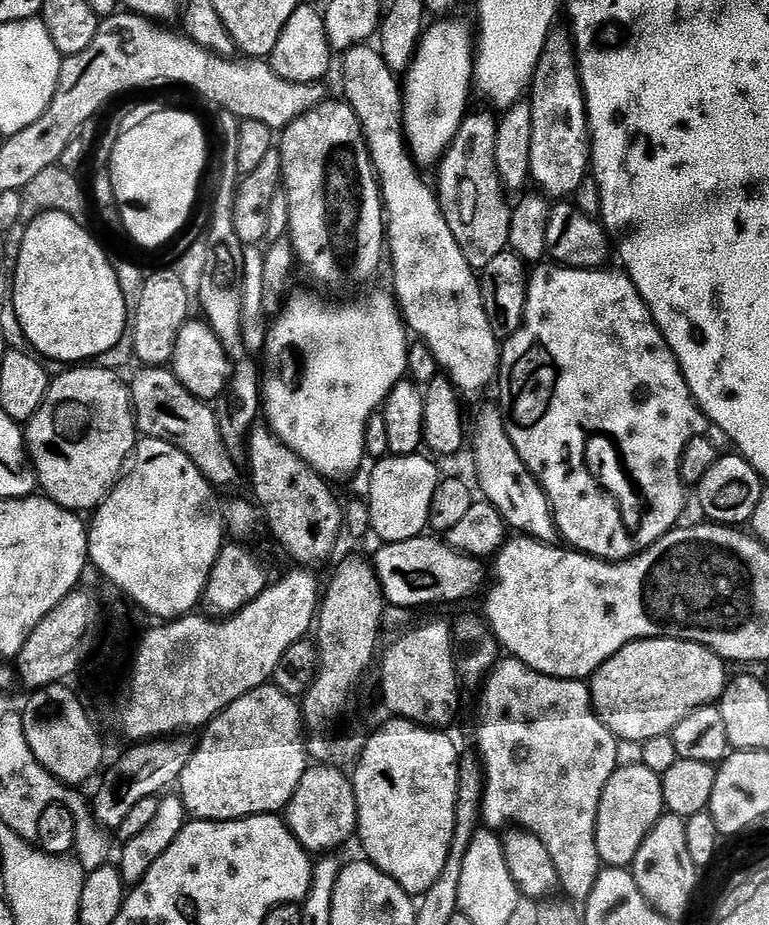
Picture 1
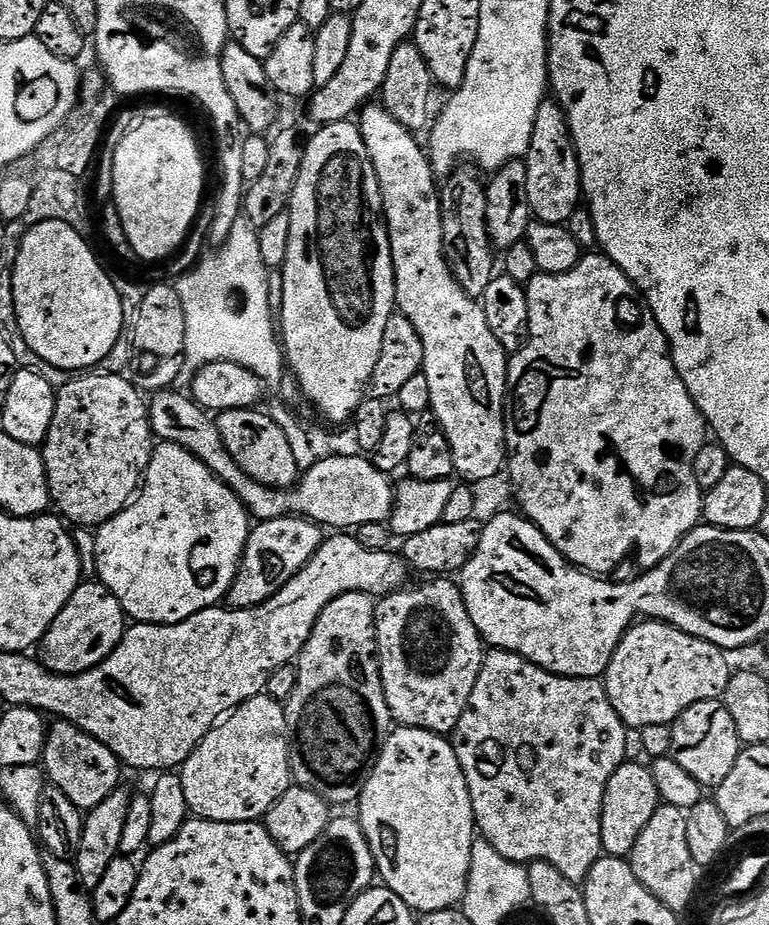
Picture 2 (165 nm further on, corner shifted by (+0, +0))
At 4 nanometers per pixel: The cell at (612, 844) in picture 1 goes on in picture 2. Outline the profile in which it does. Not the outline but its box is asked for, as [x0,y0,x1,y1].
[602,762,662,857]

